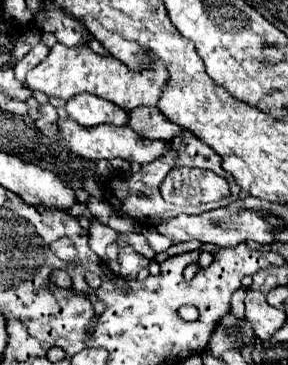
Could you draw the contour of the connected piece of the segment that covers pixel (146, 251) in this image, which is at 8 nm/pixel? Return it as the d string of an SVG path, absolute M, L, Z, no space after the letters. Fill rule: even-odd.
M128 233L128 235L120 235L120 239L122 239L124 243L128 243L130 247L134 247L138 253L142 253L142 257L154 259L156 251L148 245L148 241L146 241L144 235L140 235L140 233Z

